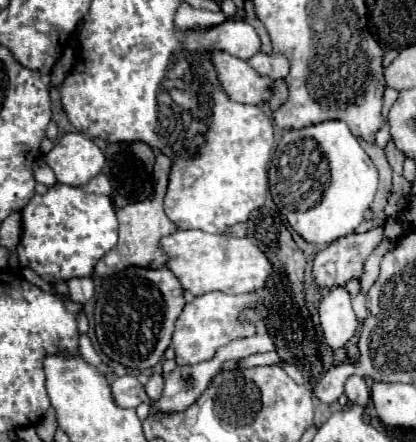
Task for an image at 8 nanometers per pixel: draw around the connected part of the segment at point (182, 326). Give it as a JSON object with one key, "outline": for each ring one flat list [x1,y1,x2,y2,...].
{"outline":[[212,291,212,293,204,293,200,297,196,297,192,303,184,305,184,311,180,313,178,321,176,321,176,331,172,335,172,347,176,351,176,363,178,365,194,365,194,363,202,363,214,357,214,353,234,341,234,339,242,339,242,337,252,337,256,335,256,327,254,325,244,325,238,321,240,311,244,307,254,307,258,301,256,293,246,293,246,295,226,295,220,291]]}

